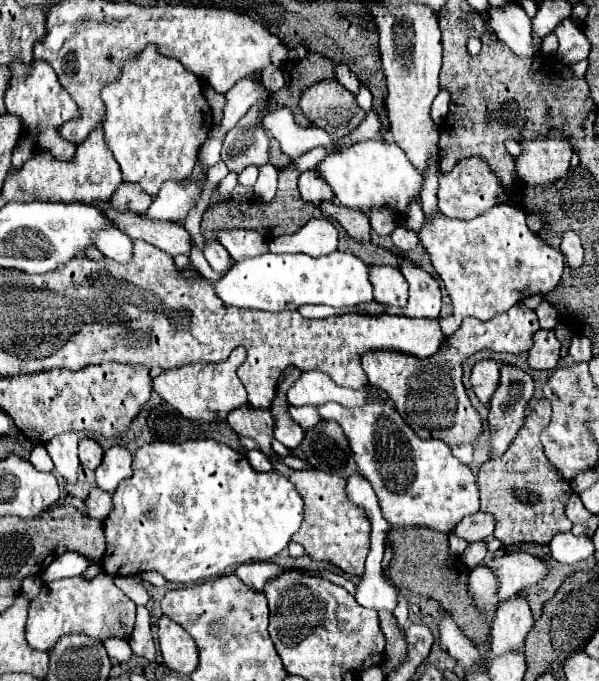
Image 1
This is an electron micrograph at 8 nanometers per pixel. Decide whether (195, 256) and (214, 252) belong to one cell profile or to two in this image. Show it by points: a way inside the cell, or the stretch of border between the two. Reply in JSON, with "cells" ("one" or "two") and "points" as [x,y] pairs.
{"cells":"two","points":[[203,251],[203,254],[205,254],[205,258],[207,259],[207,262],[209,262],[211,268],[215,272],[223,275]]}

